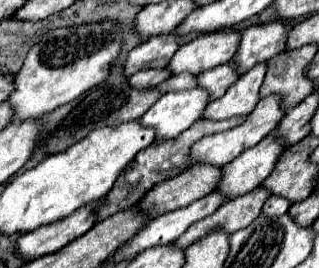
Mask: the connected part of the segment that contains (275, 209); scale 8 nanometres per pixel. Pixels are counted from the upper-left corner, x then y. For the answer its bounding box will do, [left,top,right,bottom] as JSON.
[262,195,292,217]

